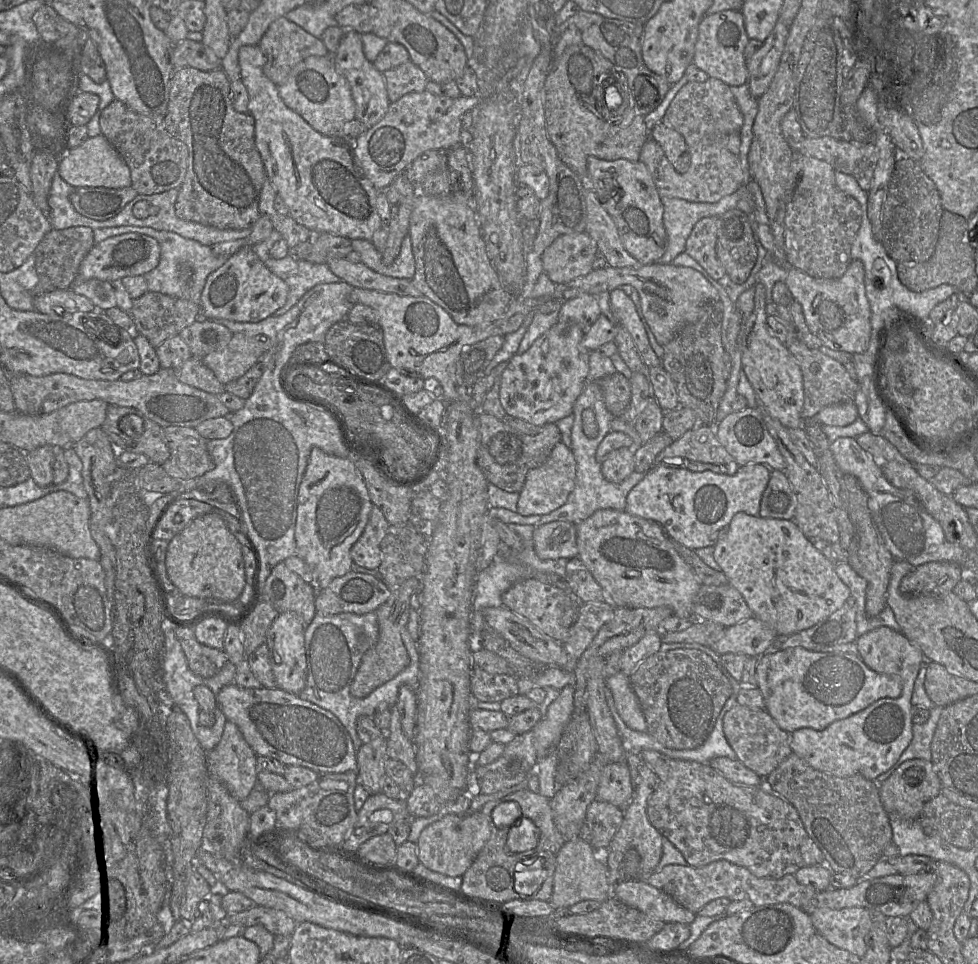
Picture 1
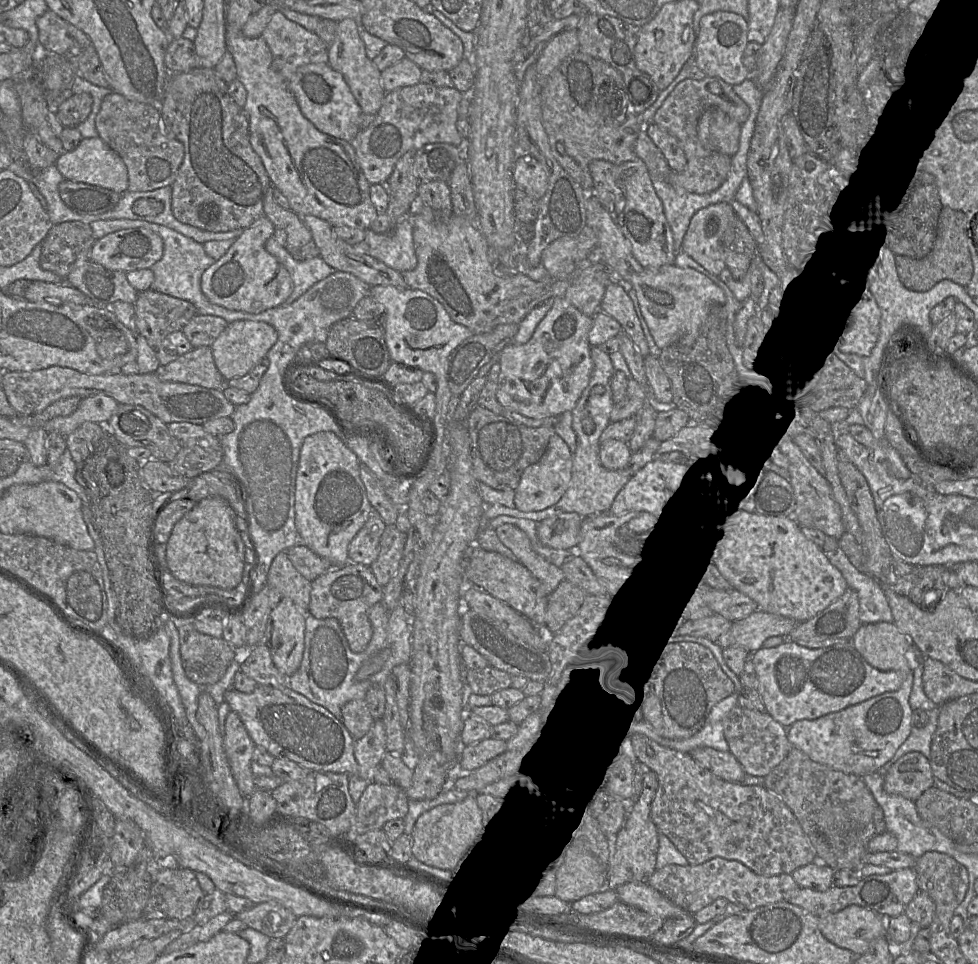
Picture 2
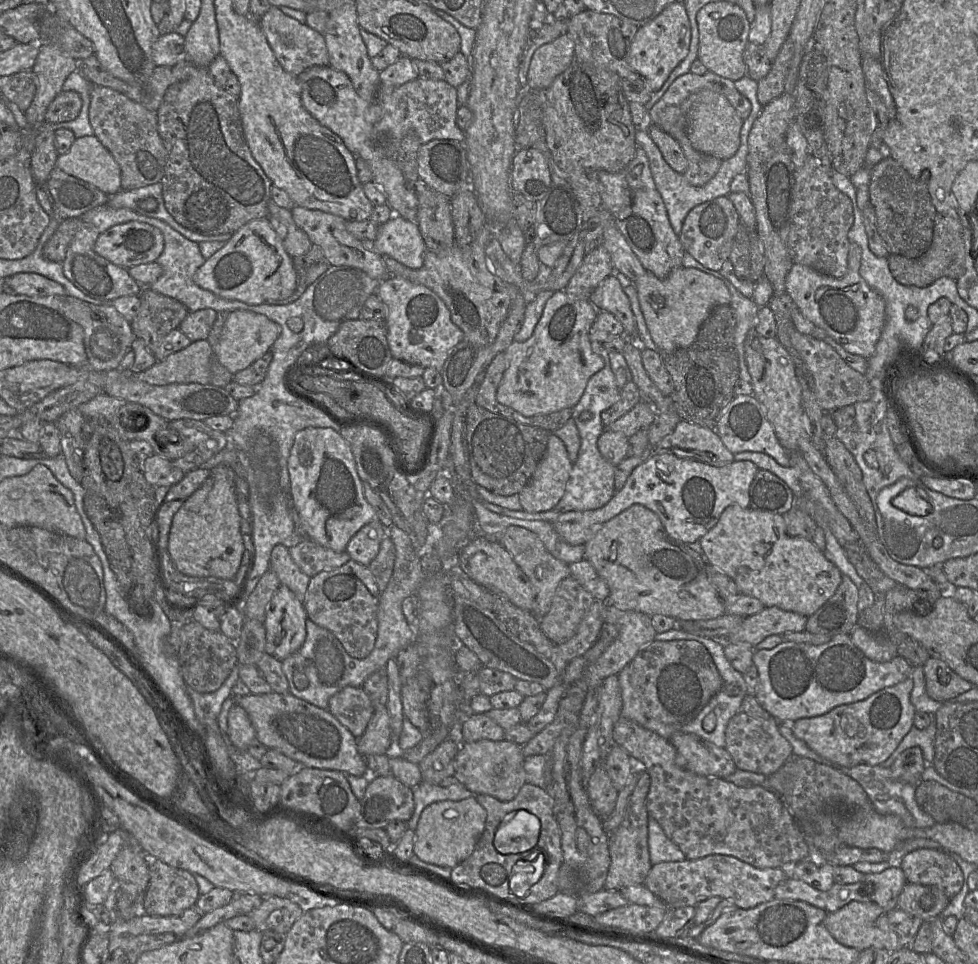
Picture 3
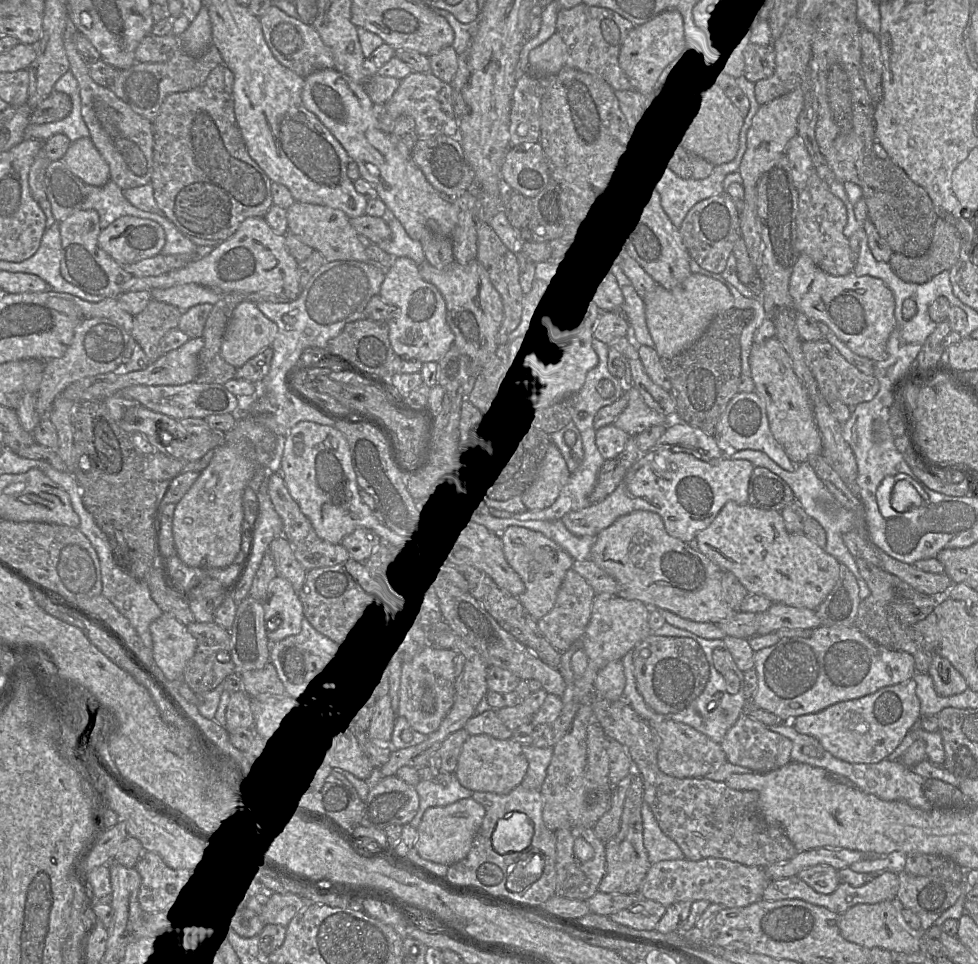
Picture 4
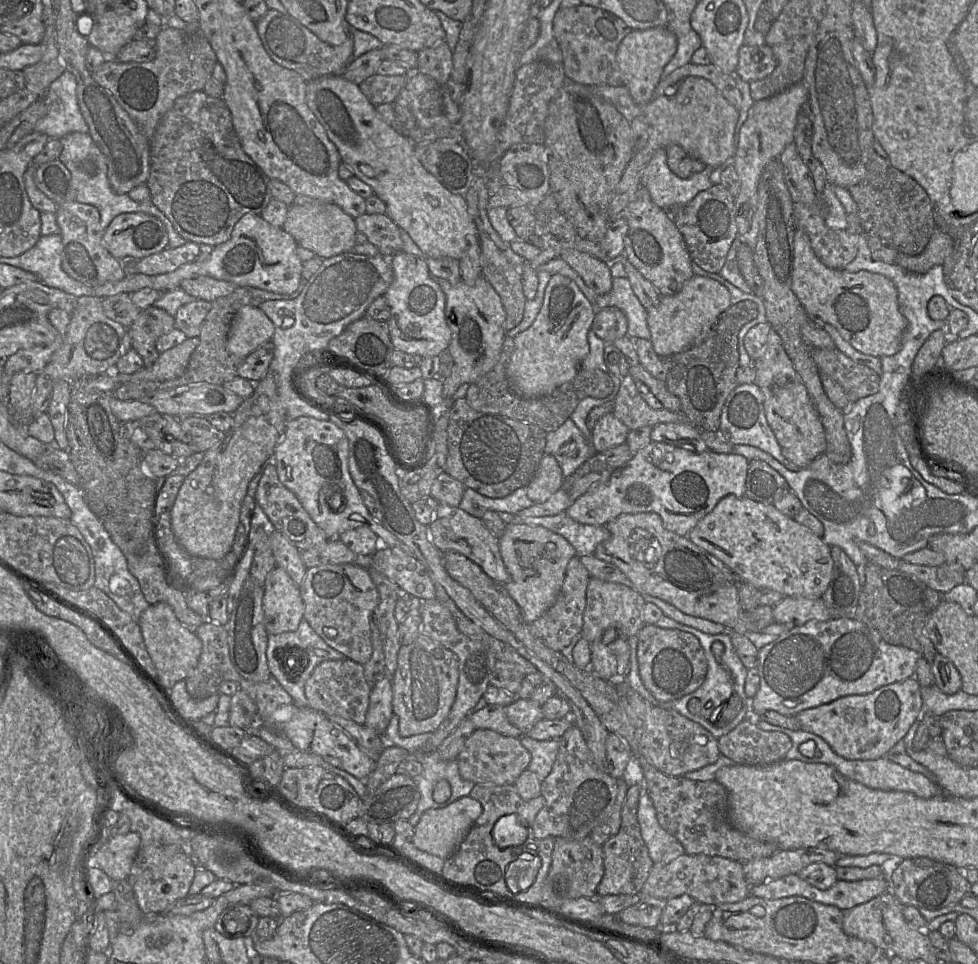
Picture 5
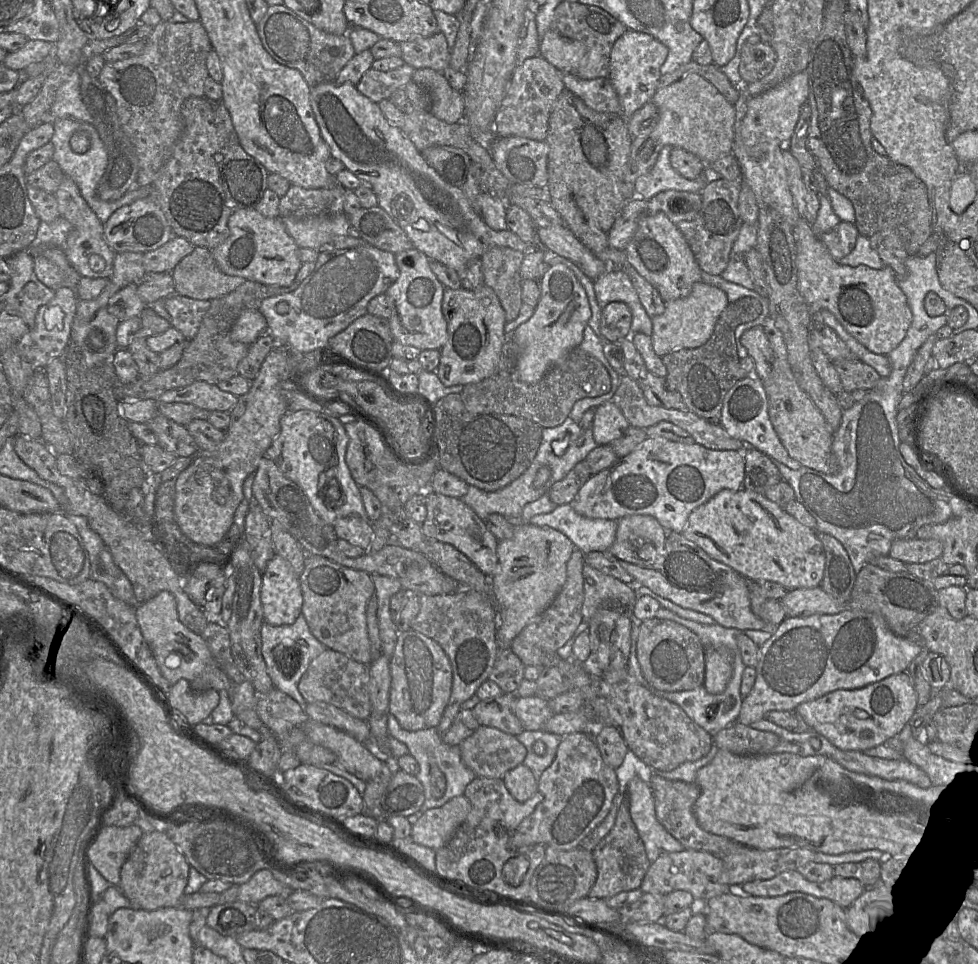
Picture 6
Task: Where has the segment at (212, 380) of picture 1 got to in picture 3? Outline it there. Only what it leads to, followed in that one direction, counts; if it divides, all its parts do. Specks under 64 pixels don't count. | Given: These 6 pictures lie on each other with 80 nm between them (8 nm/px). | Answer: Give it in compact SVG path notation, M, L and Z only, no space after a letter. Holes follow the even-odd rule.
M198 340L164 360L157 361L149 369L132 375L151 385L210 384L212 356L213 349L208 340Z

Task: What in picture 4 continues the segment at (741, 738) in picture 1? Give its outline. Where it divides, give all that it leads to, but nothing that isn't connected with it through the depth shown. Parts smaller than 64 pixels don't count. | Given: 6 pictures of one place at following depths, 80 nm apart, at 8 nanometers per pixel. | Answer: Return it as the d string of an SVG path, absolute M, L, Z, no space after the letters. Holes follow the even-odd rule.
M742 714L735 724L728 730L721 748L727 761L742 766L756 773L774 771L791 762L792 741L787 737L771 731L765 724Z

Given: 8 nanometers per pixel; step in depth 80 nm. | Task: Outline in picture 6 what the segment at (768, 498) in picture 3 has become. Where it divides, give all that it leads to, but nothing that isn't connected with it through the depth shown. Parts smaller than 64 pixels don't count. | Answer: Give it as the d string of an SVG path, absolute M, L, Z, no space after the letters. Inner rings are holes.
M745 445L745 448L745 474L741 490L764 495L770 487L782 481L781 474L771 458L751 445Z

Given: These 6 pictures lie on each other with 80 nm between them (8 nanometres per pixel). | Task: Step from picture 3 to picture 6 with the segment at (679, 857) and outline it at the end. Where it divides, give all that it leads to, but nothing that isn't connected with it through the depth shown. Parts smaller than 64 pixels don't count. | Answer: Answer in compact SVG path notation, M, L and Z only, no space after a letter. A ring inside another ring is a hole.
M633 778L626 789L631 818L642 839L651 863L667 852L682 852L686 848L658 821L654 795L641 778Z

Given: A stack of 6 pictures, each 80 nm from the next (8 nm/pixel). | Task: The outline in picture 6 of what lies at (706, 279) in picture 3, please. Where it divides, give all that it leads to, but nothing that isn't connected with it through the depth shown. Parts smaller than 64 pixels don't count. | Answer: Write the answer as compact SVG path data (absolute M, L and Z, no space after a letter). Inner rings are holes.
M702 281L694 284L690 294L665 303L664 312L651 318L652 347L662 357L682 349L698 348L711 337L720 314L729 304L727 295L721 289Z

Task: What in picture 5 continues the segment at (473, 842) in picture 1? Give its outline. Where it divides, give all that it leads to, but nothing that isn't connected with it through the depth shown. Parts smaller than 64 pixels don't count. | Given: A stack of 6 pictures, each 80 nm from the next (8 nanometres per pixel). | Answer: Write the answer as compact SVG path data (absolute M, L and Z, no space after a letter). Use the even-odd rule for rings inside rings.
M470 796L461 797L443 808L430 808L414 827L412 842L418 849L445 860L458 849L481 813L481 803Z

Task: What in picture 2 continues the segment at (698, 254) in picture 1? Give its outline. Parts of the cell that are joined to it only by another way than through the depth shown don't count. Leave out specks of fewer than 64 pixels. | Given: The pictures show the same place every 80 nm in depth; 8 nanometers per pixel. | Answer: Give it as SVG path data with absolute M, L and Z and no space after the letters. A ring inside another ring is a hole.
M729 202L712 204L698 210L684 236L682 251L708 272L719 276L726 268L723 235L735 217L735 210Z

